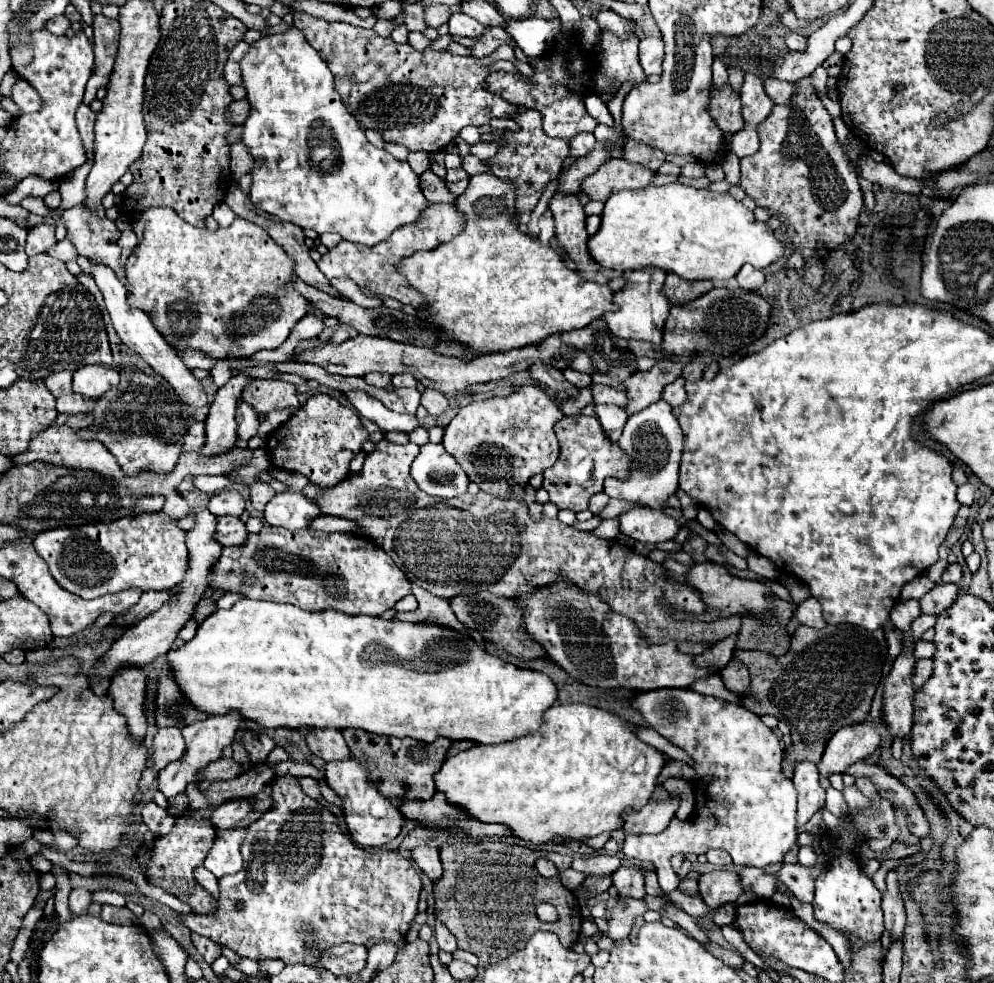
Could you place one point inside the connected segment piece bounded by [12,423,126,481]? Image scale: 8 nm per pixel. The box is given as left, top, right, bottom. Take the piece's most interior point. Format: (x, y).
(59, 444)

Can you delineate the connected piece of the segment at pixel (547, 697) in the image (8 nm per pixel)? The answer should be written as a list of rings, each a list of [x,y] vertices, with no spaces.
[[[240,599],[230,609],[216,609],[196,631],[196,637],[188,641],[182,649],[168,653],[168,663],[174,671],[174,677],[188,697],[188,701],[210,713],[210,715],[222,715],[230,709],[238,709],[244,719],[252,719],[260,723],[262,727],[334,727],[334,729],[346,729],[346,727],[358,727],[376,735],[392,735],[392,737],[410,737],[416,741],[432,743],[436,737],[446,737],[450,741],[470,739],[476,743],[502,743],[510,741],[514,737],[526,735],[530,731],[538,731],[544,723],[544,713],[548,707],[552,707],[558,699],[556,683],[542,671],[522,669],[516,667],[500,657],[494,657],[486,649],[478,645],[478,641],[462,635],[460,631],[446,627],[446,625],[432,625],[432,623],[404,623],[398,619],[382,619],[382,617],[366,617],[366,615],[342,615],[340,611],[304,611],[300,607],[294,607],[290,603],[272,603],[272,601],[254,601],[254,599]]]

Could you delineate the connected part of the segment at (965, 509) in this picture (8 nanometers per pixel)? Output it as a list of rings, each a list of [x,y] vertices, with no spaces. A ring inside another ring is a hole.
[[[962,505],[962,507],[958,509],[956,521],[954,521],[954,525],[950,527],[950,533],[948,533],[948,537],[946,537],[946,543],[948,543],[948,545],[954,545],[954,543],[960,539],[960,535],[964,533],[968,515],[970,515],[970,507],[968,507],[968,505]]]

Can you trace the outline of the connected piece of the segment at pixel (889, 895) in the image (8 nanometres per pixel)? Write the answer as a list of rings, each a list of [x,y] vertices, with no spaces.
[[[890,869],[886,875],[886,893],[882,899],[882,911],[884,911],[884,925],[890,931],[892,939],[902,937],[906,925],[906,909],[900,893],[900,875],[896,869]]]

